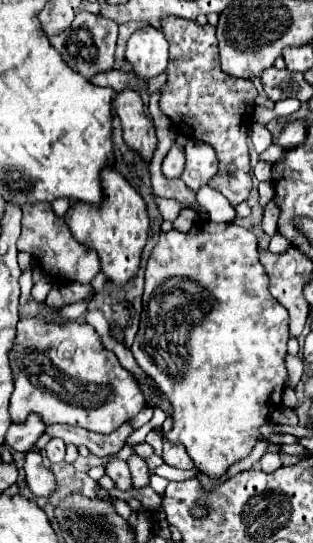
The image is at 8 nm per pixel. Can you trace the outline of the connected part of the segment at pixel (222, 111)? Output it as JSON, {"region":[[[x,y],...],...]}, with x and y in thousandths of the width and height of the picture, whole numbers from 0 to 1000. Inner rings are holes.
{"region":[[[550,29],[524,33],[518,59],[543,81],[543,114],[537,155],[511,177],[511,203],[575,247],[645,258],[690,276],[703,309],[665,343],[709,354],[741,379],[760,379],[805,350],[792,232],[805,228],[818,162],[799,147],[748,144],[703,129],[684,48],[633,48],[626,41]]]}

